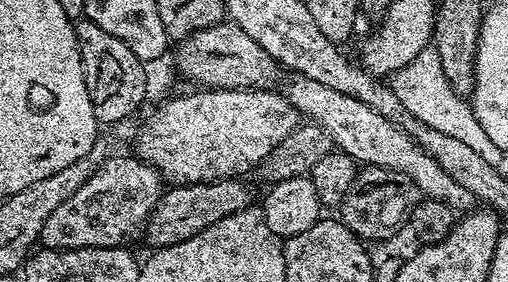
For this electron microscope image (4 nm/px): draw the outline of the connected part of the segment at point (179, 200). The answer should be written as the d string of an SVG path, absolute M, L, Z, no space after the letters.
M229 177L226 181L166 188L145 223L143 237L153 244L154 250L159 250L175 243L183 243L183 239L191 239L191 235L199 235L199 231L207 231L207 227L219 223L219 219L227 219L227 215L235 215L235 211L243 211L254 204L253 193L247 182L245 179Z

